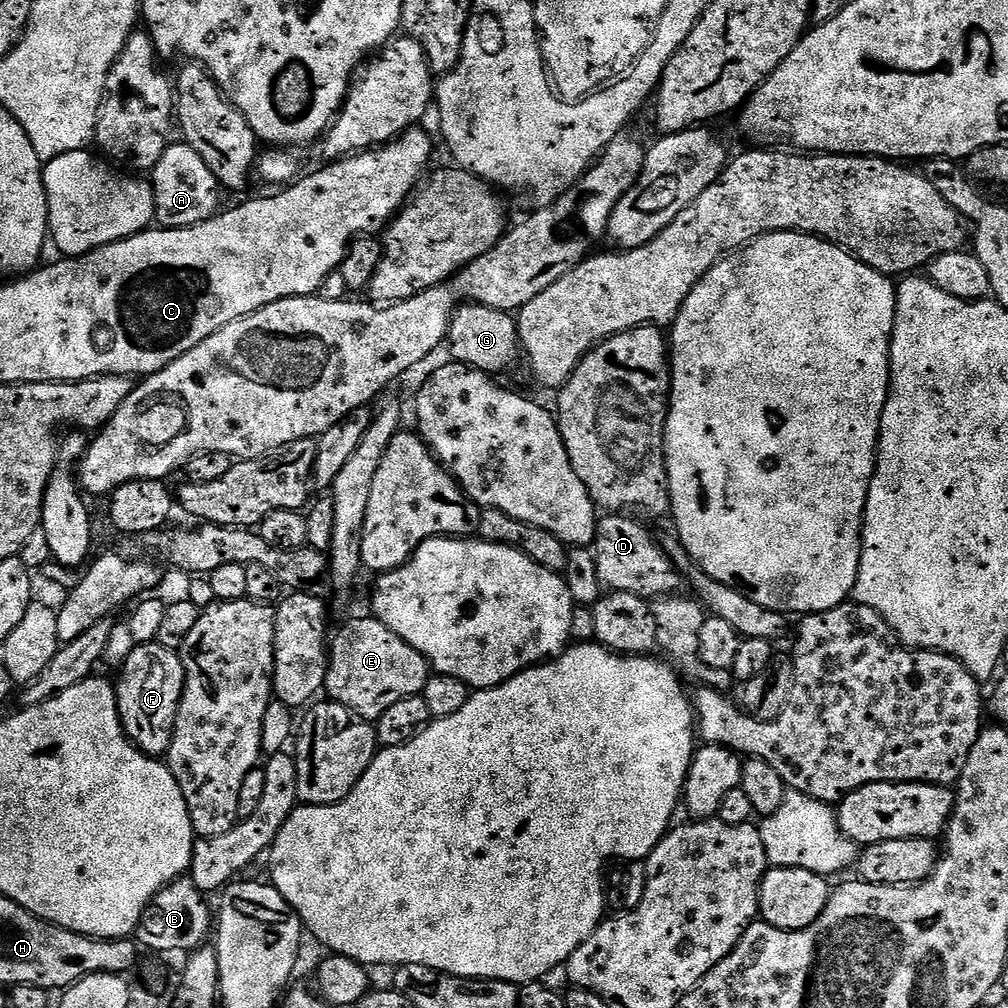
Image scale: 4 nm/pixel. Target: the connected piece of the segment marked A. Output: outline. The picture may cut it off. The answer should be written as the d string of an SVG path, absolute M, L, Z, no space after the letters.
M183 142L169 143L162 158L158 158L150 173L150 191L156 207L155 223L162 228L185 228L198 222L206 222L217 215L221 207L221 189L216 183L214 174L206 162L202 162L202 154L197 154L189 144Z

